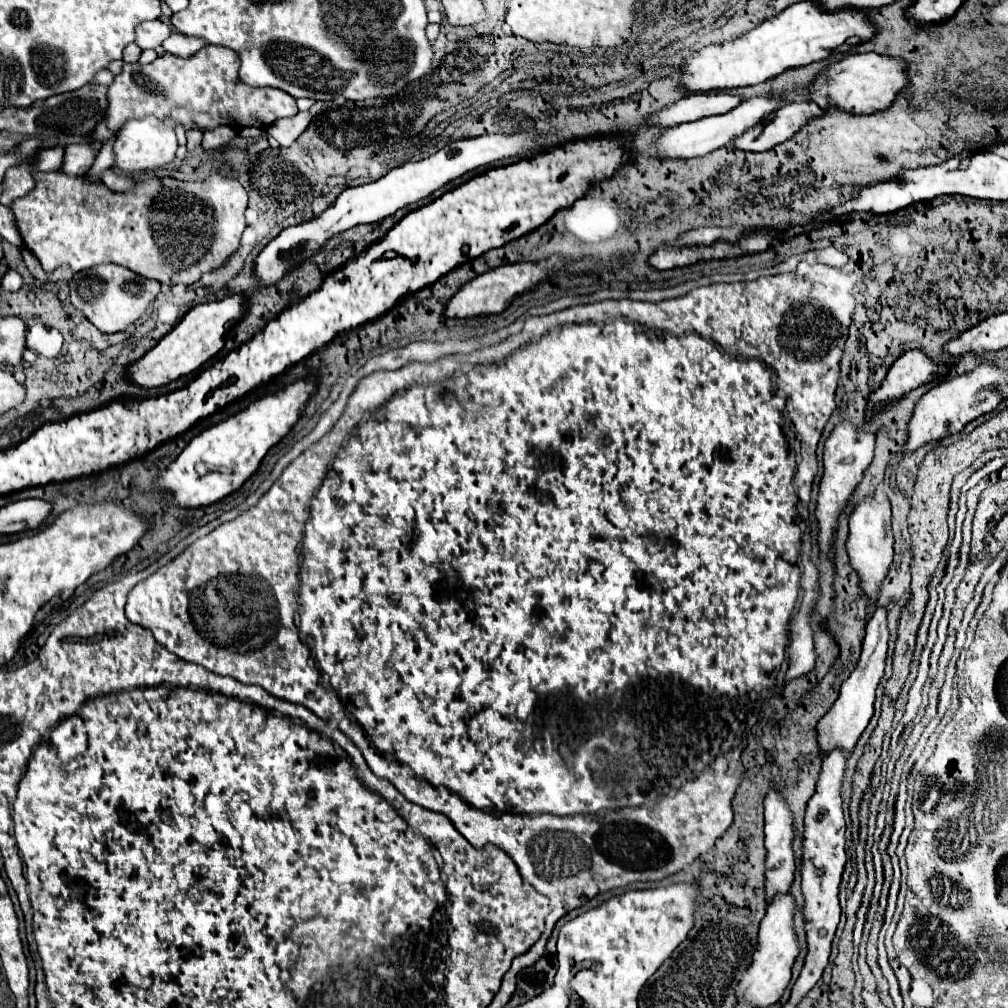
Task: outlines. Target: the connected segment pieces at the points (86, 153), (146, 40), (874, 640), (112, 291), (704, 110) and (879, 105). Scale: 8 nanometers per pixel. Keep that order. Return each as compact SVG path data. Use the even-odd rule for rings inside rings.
M103 143L70 144L65 147L61 170L73 176L83 176L91 165Z
M145 21L137 27L137 39L135 43L141 47L141 49L155 49L159 47L169 35L171 35L171 29L163 23L163 21Z
M877 607L873 617L867 623L867 633L863 639L863 653L859 657L859 663L855 671L843 681L837 701L831 705L831 709L825 713L825 717L817 725L817 745L823 757L827 757L833 749L841 749L845 753L853 751L855 743L859 741L861 733L869 725L869 719L873 717L873 701L875 701L875 689L881 681L883 669L885 669L885 657L887 657L887 621L885 621L885 609Z
M97 265L73 275L71 287L71 303L79 309L101 333L117 333L125 331L133 325L149 307L149 303L159 293L159 281L145 279L125 267L119 265Z
M717 93L717 95L689 95L659 113L655 113L649 123L653 125L679 125L679 123L691 123L699 121L709 115L723 115L735 109L743 99L739 95L727 95L727 93Z
M859 53L841 59L839 63L831 65L811 87L811 101L817 105L845 109L851 113L877 113L891 107L893 99L907 87L909 77L905 71L907 63L897 57L877 55L877 53ZM865 103L865 111L863 111Z

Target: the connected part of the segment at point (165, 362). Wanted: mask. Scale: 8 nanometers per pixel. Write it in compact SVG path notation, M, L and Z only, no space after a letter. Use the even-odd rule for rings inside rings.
M233 295L217 303L197 305L193 307L175 327L171 333L167 333L151 351L147 351L139 361L127 367L125 375L127 379L143 389L153 389L167 385L179 377L185 377L189 373L199 371L203 363L207 363L211 357L215 357L223 349L223 335L227 331L227 325L241 319L241 313L245 311L245 297Z

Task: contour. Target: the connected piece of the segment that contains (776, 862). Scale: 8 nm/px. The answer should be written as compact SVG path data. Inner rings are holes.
M771 791L765 799L765 849L767 849L767 859L765 859L765 901L767 905L773 903L777 895L783 895L789 891L793 873L795 873L795 859L793 859L793 827L791 827L791 809L785 803L785 799L777 793Z

